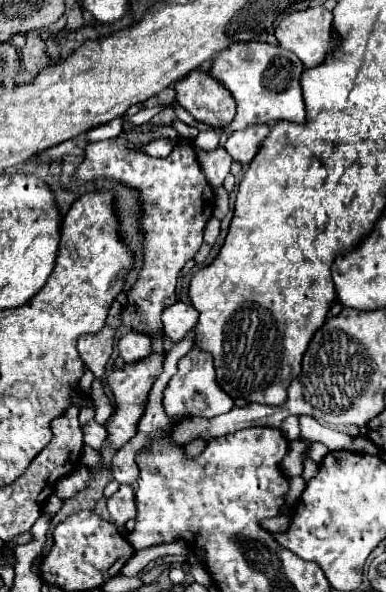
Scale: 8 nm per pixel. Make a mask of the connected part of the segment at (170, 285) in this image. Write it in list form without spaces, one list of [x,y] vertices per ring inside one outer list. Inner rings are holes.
[[[161,126],[151,134],[123,132],[113,140],[91,142],[85,148],[85,160],[77,170],[79,182],[89,182],[97,178],[107,178],[113,182],[123,182],[139,190],[143,198],[143,220],[145,230],[145,264],[137,278],[137,284],[129,292],[129,306],[123,310],[123,322],[137,332],[157,334],[161,326],[161,312],[175,304],[177,274],[187,260],[191,260],[201,242],[203,228],[213,216],[213,188],[207,184],[195,152],[187,144],[175,146],[167,158],[149,158],[145,154],[129,152],[131,146],[147,144],[155,138],[177,138],[173,128]]]

